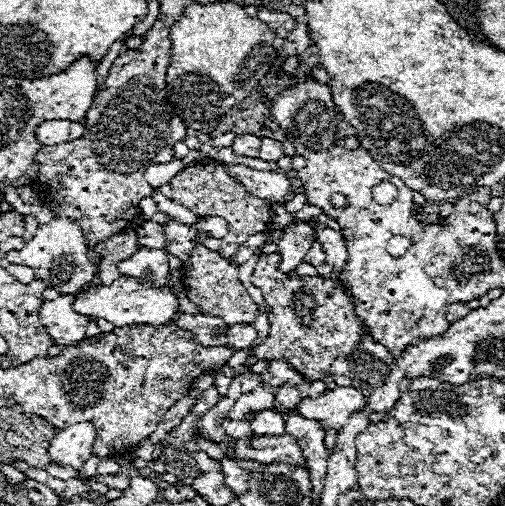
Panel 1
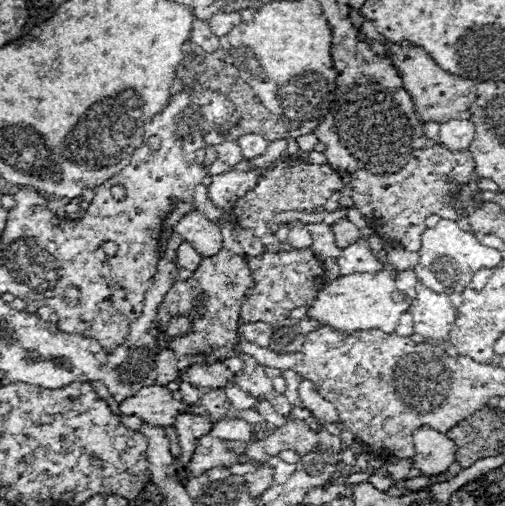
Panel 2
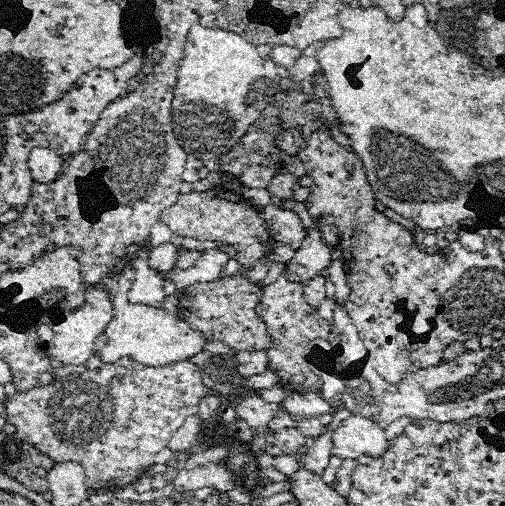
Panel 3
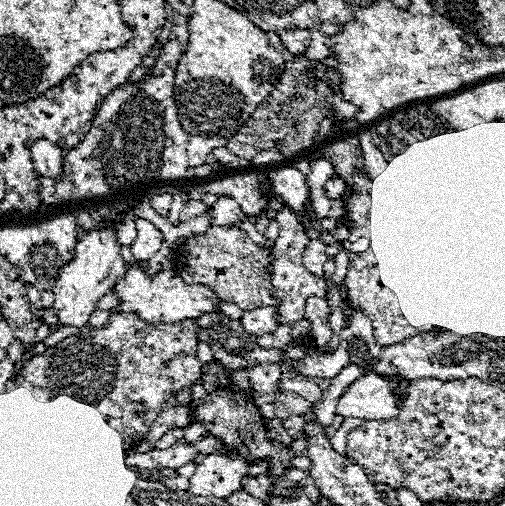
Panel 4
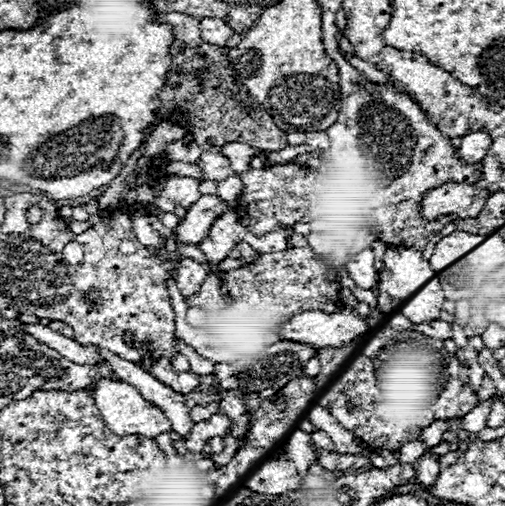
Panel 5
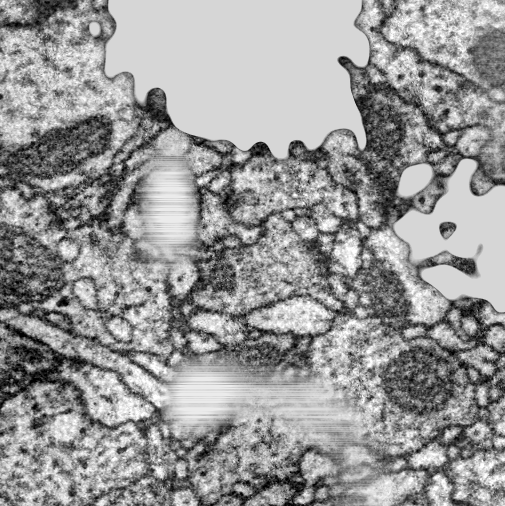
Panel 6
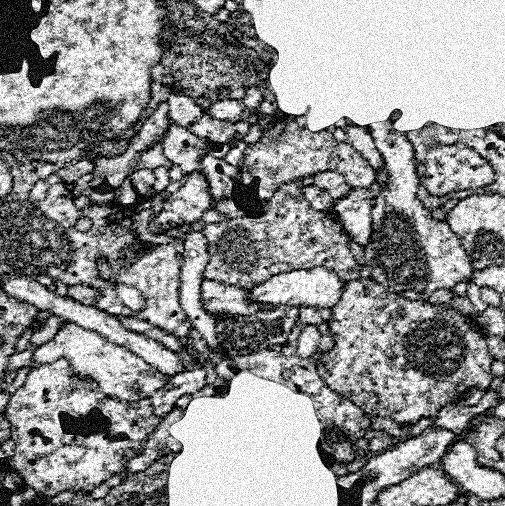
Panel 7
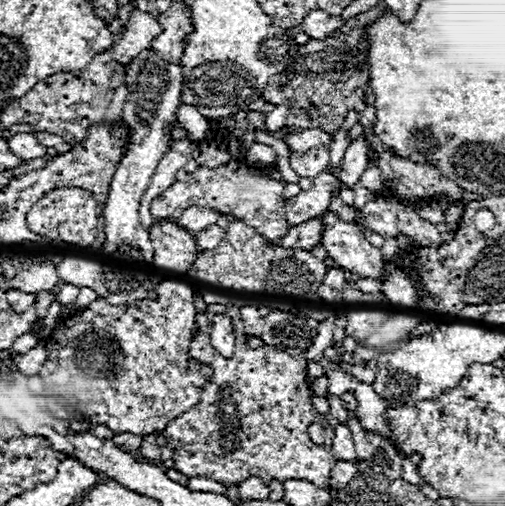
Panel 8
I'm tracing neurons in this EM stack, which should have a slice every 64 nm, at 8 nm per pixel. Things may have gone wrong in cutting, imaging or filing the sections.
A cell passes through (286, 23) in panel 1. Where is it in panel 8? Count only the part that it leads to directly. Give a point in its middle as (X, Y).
(317, 24)

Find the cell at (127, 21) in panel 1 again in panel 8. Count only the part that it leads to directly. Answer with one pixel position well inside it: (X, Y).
(21, 17)

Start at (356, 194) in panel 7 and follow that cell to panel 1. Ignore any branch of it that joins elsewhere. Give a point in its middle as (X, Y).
(147, 265)

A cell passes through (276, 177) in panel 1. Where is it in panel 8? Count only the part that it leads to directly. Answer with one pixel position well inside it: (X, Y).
(346, 244)

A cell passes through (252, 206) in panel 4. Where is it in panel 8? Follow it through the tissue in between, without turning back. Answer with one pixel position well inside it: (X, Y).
(236, 189)

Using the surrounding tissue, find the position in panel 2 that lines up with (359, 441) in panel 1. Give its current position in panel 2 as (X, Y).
(145, 441)

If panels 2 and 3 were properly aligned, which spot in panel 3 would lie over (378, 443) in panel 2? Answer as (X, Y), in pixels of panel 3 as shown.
(123, 473)

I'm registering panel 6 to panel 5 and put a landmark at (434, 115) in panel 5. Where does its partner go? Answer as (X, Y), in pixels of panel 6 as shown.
(427, 107)

